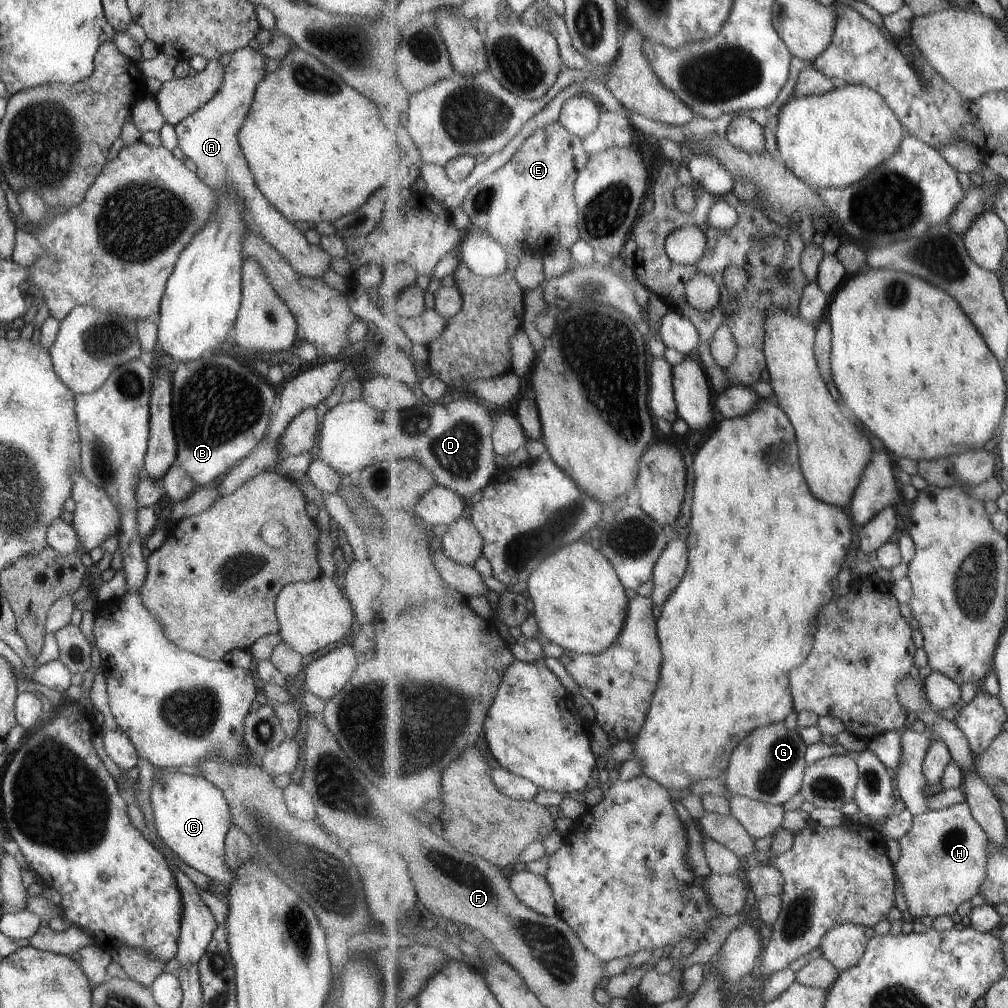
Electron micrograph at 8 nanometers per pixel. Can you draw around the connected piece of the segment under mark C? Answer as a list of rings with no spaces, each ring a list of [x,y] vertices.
[[[177,771],[158,776],[150,790],[153,824],[162,844],[191,868],[212,880],[231,882],[234,872],[224,864],[224,834],[231,826],[222,792],[201,775]]]

